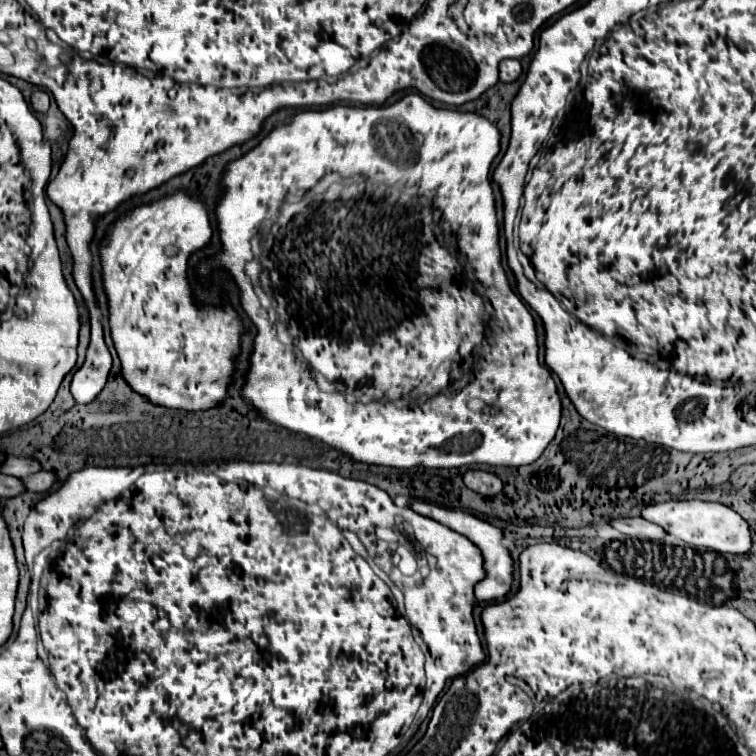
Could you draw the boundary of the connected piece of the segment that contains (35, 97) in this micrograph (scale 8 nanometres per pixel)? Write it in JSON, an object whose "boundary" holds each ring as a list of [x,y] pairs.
{"boundary":[[[38,90],[38,92],[34,92],[34,94],[32,94],[30,104],[32,104],[32,108],[34,108],[36,112],[46,112],[46,110],[48,110],[48,106],[50,106],[50,96],[48,96],[46,92]]]}

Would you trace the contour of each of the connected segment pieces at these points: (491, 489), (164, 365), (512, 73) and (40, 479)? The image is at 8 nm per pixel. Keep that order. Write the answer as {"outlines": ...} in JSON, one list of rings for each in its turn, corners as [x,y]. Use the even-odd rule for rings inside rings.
{"outlines":[[[[468,470],[464,474],[464,484],[482,496],[496,496],[504,488],[502,480],[496,474],[484,470]]],[[[176,192],[170,198],[144,204],[122,216],[108,228],[100,248],[104,288],[110,302],[112,340],[122,360],[122,376],[132,386],[132,390],[166,408],[208,410],[222,402],[234,370],[232,358],[240,348],[240,334],[244,332],[244,326],[236,310],[200,306],[192,300],[190,294],[186,278],[188,256],[190,252],[204,248],[210,238],[212,228],[206,206],[184,192]],[[166,246],[174,246],[178,252],[174,256],[168,256]]],[[[502,60],[500,62],[500,80],[514,82],[522,74],[522,66],[518,60]]],[[[40,470],[28,478],[24,478],[24,484],[30,492],[46,492],[50,490],[54,484],[58,482],[58,476],[54,472],[46,472],[46,470]]]]}

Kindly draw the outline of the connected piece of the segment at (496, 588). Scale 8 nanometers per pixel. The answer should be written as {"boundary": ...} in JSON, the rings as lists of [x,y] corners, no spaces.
{"boundary":[[[412,502],[410,508],[422,516],[428,516],[428,518],[434,518],[438,520],[440,524],[448,526],[450,530],[466,536],[470,542],[474,542],[480,552],[482,552],[482,558],[484,558],[484,572],[486,576],[476,584],[474,588],[474,594],[480,602],[494,602],[498,598],[502,598],[508,590],[510,590],[510,582],[512,582],[512,558],[510,558],[510,552],[500,544],[502,540],[502,530],[492,526],[490,522],[486,520],[480,520],[464,510],[450,510],[450,508],[442,508],[442,506],[436,506],[436,504],[428,504],[428,502]]]}

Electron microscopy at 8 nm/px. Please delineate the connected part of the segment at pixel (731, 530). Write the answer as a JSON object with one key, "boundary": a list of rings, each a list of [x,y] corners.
{"boundary":[[[668,500],[662,504],[646,506],[642,510],[642,518],[662,526],[672,536],[694,544],[704,546],[716,552],[730,552],[730,554],[746,554],[752,548],[752,536],[748,522],[734,512],[732,508],[720,502],[704,502],[704,500]]]}

